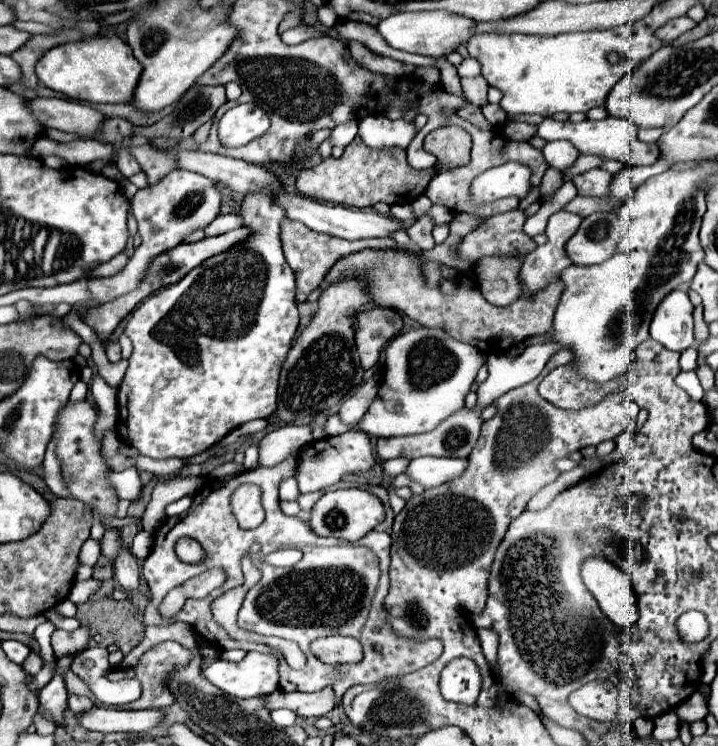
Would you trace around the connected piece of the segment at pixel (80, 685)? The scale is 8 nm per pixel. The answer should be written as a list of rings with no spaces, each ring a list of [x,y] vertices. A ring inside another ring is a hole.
[[[67,669],[67,671],[65,671],[63,679],[65,679],[65,685],[67,685],[67,691],[69,691],[69,693],[75,693],[75,695],[85,695],[85,697],[93,699],[93,693],[91,693],[89,685],[87,685],[81,677],[77,677],[75,673],[71,673],[71,669]]]

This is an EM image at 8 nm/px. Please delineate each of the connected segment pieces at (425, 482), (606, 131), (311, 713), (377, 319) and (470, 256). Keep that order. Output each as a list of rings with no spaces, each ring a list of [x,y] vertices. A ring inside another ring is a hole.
[[[419,457],[413,459],[407,467],[407,475],[415,481],[419,481],[425,489],[439,487],[447,481],[453,481],[455,477],[463,475],[467,469],[467,459],[441,459],[441,457]]]
[[[547,117],[541,125],[537,125],[537,135],[543,137],[545,141],[555,141],[555,139],[567,139],[571,141],[579,153],[591,153],[591,155],[601,155],[605,159],[617,159],[625,165],[653,165],[659,161],[659,145],[657,143],[643,143],[637,137],[637,127],[621,117],[607,117],[603,121],[589,121],[585,119],[583,123],[559,123],[552,117]]]
[[[325,687],[319,693],[285,693],[285,691],[275,691],[267,695],[267,709],[281,709],[287,707],[295,711],[299,717],[323,717],[327,715],[335,705],[333,699],[333,689]]]
[[[373,307],[357,313],[357,351],[363,369],[377,365],[385,345],[403,331],[403,319],[395,309]]]
[[[513,209],[513,211],[489,217],[483,225],[479,225],[475,231],[471,231],[457,245],[459,259],[479,263],[481,257],[525,257],[527,253],[531,253],[531,249],[537,247],[537,243],[523,231],[525,221],[527,221],[527,215],[521,209]]]

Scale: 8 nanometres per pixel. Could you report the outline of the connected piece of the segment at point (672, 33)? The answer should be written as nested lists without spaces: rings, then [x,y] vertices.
[[[677,17],[677,19],[673,19],[673,21],[669,21],[665,27],[661,27],[655,35],[659,37],[659,39],[663,39],[663,43],[671,43],[673,39],[677,39],[679,35],[683,35],[685,31],[689,31],[689,29],[693,29],[697,23],[691,19],[691,17]]]

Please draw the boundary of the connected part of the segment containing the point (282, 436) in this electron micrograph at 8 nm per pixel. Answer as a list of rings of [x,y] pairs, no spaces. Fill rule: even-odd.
[[[294,424],[281,425],[273,431],[269,431],[261,443],[259,443],[259,465],[273,467],[279,465],[279,461],[287,459],[287,453],[291,449],[299,449],[313,442],[313,436],[309,425],[297,427]]]

